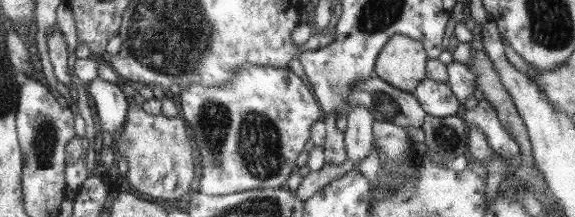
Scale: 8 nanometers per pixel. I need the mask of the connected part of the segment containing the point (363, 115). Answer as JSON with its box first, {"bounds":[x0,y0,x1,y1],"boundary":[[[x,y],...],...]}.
{"bounds":[344,106,374,170],"boundary":[[[353,106],[347,116],[347,131],[344,132],[345,151],[353,163],[352,170],[358,170],[359,165],[367,158],[374,148],[373,124],[374,117],[365,106]]]}

